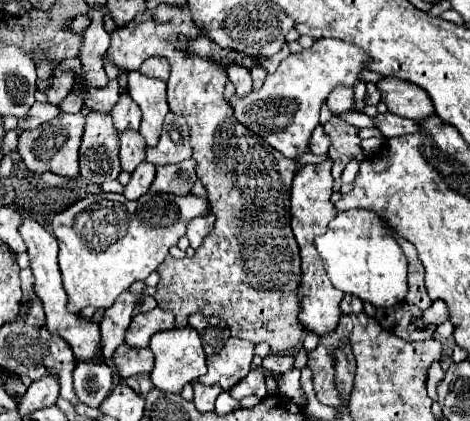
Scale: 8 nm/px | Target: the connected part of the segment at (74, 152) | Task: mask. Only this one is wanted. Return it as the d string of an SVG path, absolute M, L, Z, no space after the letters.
M61 113L53 121L47 121L33 131L23 131L19 135L19 155L23 157L27 169L33 173L51 171L61 177L79 175L79 145L81 145L83 125L85 125L85 117L81 113L77 115Z

